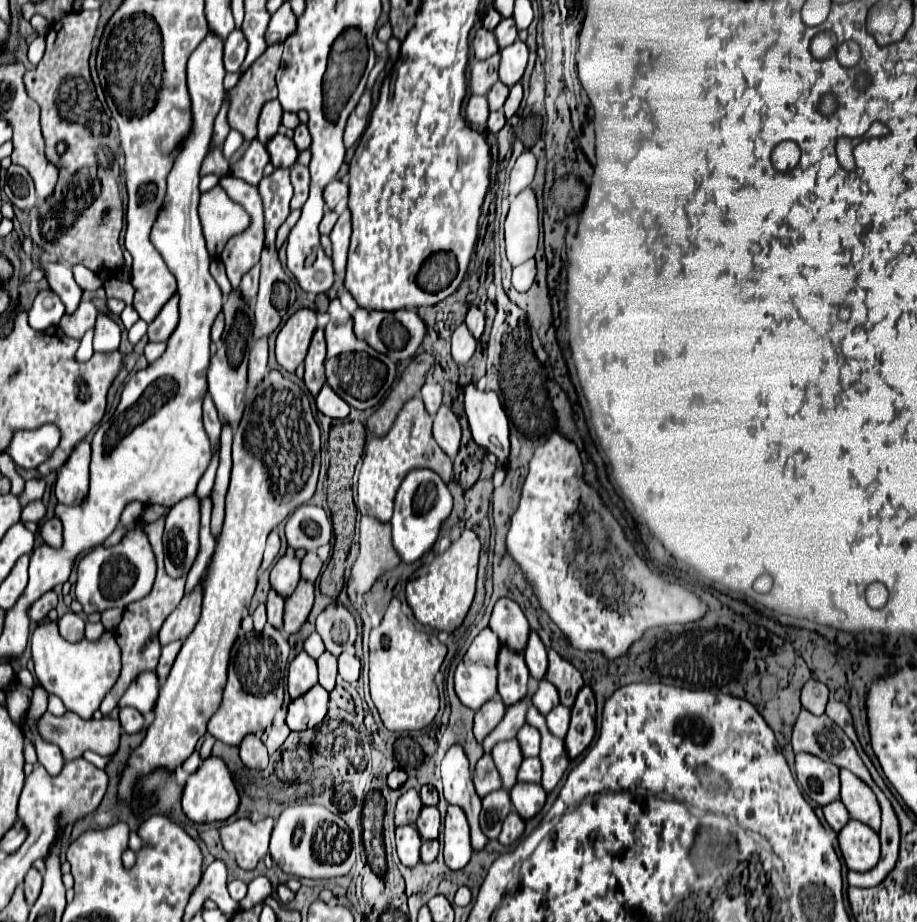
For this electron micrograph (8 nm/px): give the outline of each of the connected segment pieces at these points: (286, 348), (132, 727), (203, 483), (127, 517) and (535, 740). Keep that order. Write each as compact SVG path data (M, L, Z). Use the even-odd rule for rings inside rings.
M311 308L297 310L277 334L277 362L287 370L295 372L295 368L305 360L313 332L317 328L317 312Z
M135 708L119 710L119 720L121 720L121 726L127 734L135 734L143 728L143 716Z
M219 444L219 450L217 450L217 454L214 454L212 456L209 467L207 468L205 474L202 476L201 480L197 485L195 494L201 500L210 496L211 494L214 485L214 480L216 477L217 468L219 465L219 451L220 451L220 444Z
M133 501L129 503L120 517L120 523L127 527L132 523L139 520L142 510L144 510L144 505L138 501Z
M525 724L519 734L517 734L517 740L521 744L521 750L523 750L523 756L539 756L539 746L541 746L541 734L535 726L531 724Z

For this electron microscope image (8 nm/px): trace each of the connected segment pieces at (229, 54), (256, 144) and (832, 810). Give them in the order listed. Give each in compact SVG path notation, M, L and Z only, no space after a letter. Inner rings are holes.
M241 28L233 30L225 40L225 70L237 72L247 56L247 38Z
M257 138L251 142L251 146L247 148L245 156L231 166L231 174L235 178L241 178L253 186L259 184L259 180L263 178L263 168L269 164L269 152L265 148L265 144L261 144Z
M839 800L827 804L827 806L823 808L823 812L825 812L825 820L829 822L829 826L831 826L835 832L839 832L839 830L851 820L847 808L845 808Z

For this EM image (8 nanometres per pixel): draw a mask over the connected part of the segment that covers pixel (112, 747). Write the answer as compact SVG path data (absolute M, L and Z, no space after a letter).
M45 712L37 720L37 730L43 740L57 744L65 756L65 760L77 760L83 756L85 750L93 750L101 756L109 756L117 750L119 744L119 720L115 718L101 718L101 720L83 720L75 712L67 712L63 716L53 716L51 712Z

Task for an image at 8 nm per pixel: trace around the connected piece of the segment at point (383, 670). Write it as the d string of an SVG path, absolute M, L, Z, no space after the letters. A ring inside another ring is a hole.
M391 600L385 610L385 618L371 630L371 698L379 710L379 716L387 730L421 730L429 726L439 712L439 692L435 686L435 674L439 672L447 654L445 644L437 636L417 630L417 626L401 612L401 602Z

